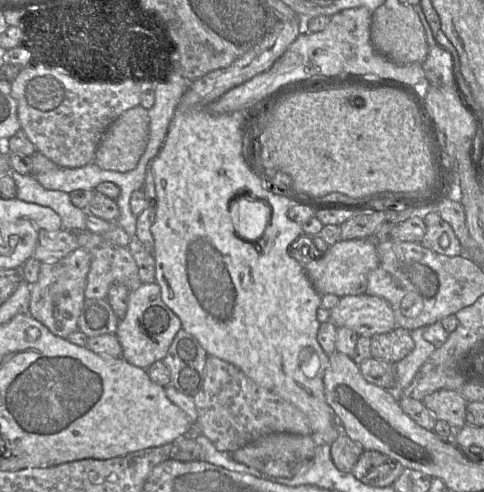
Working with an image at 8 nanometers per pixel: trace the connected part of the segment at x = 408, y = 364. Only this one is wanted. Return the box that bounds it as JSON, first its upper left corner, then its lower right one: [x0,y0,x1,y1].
[392,327,436,395]

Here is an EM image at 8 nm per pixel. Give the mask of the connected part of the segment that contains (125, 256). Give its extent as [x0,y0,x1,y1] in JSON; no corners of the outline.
[69,229,142,299]

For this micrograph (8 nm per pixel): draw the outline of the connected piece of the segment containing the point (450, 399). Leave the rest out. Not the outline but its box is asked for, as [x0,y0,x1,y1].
[422,389,467,430]

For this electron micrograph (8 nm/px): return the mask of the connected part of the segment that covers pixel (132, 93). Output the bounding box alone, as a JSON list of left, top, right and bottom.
[11,61,140,168]

